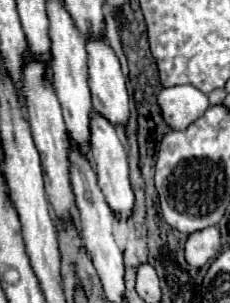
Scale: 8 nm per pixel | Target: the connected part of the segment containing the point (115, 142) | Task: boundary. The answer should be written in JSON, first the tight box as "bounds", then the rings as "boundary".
{"bounds":[89,110,133,218],"boundary":[[[93,110],[91,114],[91,122],[89,122],[89,132],[91,132],[91,158],[95,162],[97,168],[97,176],[99,176],[99,188],[103,190],[107,204],[111,206],[113,212],[119,212],[123,218],[127,218],[133,210],[133,190],[129,184],[129,168],[127,168],[127,154],[125,154],[125,146],[117,134],[117,128],[113,122],[107,122],[107,118],[103,118],[99,112]]]}

